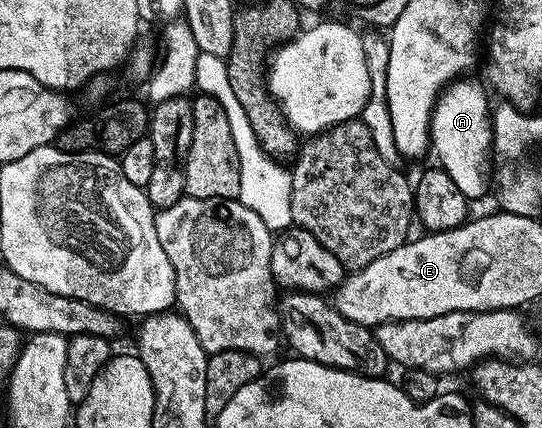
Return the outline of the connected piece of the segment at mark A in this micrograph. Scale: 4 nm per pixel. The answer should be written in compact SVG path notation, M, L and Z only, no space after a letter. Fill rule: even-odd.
M470 79L450 82L442 90L438 102L434 104L430 120L430 149L438 156L437 168L452 178L452 183L456 183L460 195L464 195L467 202L474 203L486 192L489 194L492 189L492 168L490 169L494 135L491 125L492 102L486 98L488 89L481 80L480 82L466 80Z

